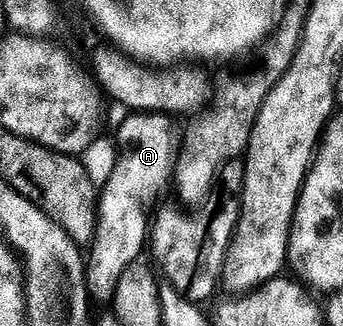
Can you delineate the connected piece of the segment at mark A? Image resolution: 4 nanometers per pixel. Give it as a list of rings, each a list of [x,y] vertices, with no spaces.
[[[158,112],[126,116],[117,133],[119,157],[97,201],[95,238],[86,262],[87,287],[96,303],[112,304],[121,274],[129,265],[138,262],[145,251],[151,221],[143,199],[170,186],[177,158],[177,141],[173,139],[172,118]]]

